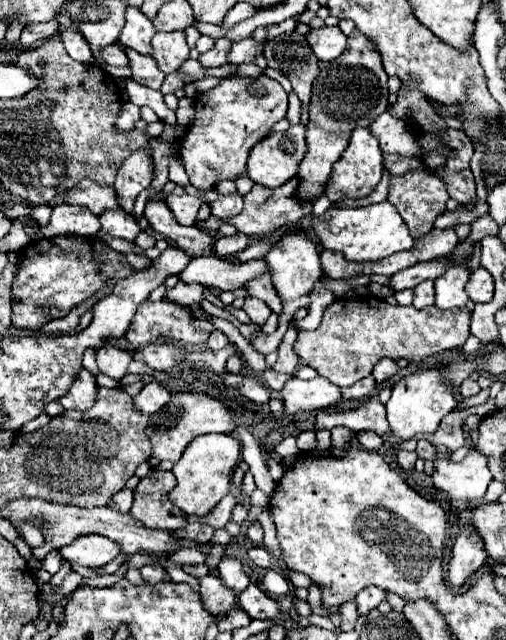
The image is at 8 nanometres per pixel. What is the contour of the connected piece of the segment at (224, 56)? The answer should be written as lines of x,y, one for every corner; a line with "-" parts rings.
216,39
216,45
208,51
208,53
204,53
204,55
200,55
200,63
204,65
204,67
220,67
220,65
226,65
228,63
228,51
232,49
232,41
230,39

